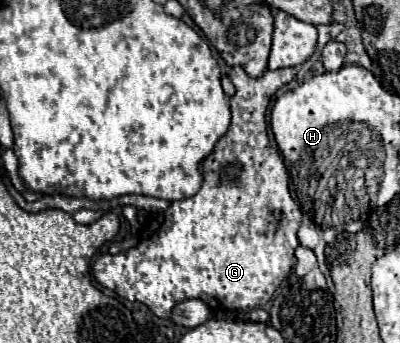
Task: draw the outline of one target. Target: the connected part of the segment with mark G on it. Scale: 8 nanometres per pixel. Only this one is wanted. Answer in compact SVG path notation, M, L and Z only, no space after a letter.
M234 66L228 74L228 78L232 80L234 88L236 88L236 94L230 98L230 108L232 108L232 122L230 122L230 128L228 132L216 142L214 150L202 160L200 168L202 168L202 188L198 190L196 196L190 196L190 198L184 198L184 200L176 200L176 202L170 202L170 206L162 212L162 220L160 220L160 226L158 230L142 240L138 246L126 250L126 252L120 252L120 254L104 254L100 256L94 264L92 264L92 276L104 286L104 288L110 288L114 290L118 296L122 298L128 298L130 302L142 302L146 304L158 318L170 318L172 314L172 308L184 300L192 300L192 298L198 298L202 302L208 304L208 308L212 312L226 312L226 310L252 310L252 308L258 308L262 304L266 304L274 290L280 286L280 282L288 276L288 272L292 270L296 258L294 258L294 250L298 246L298 238L296 238L296 232L302 224L302 212L300 212L300 206L292 200L290 192L288 192L288 172L286 172L286 166L282 162L282 156L278 154L276 148L270 146L270 140L268 140L268 132L266 132L266 110L268 110L268 104L270 104L270 98L276 94L276 90L280 86L284 86L286 82L290 82L294 76L296 76L296 68L284 68L284 70L276 70L276 72L270 72L266 70L262 76L258 78L250 78L240 66Z

